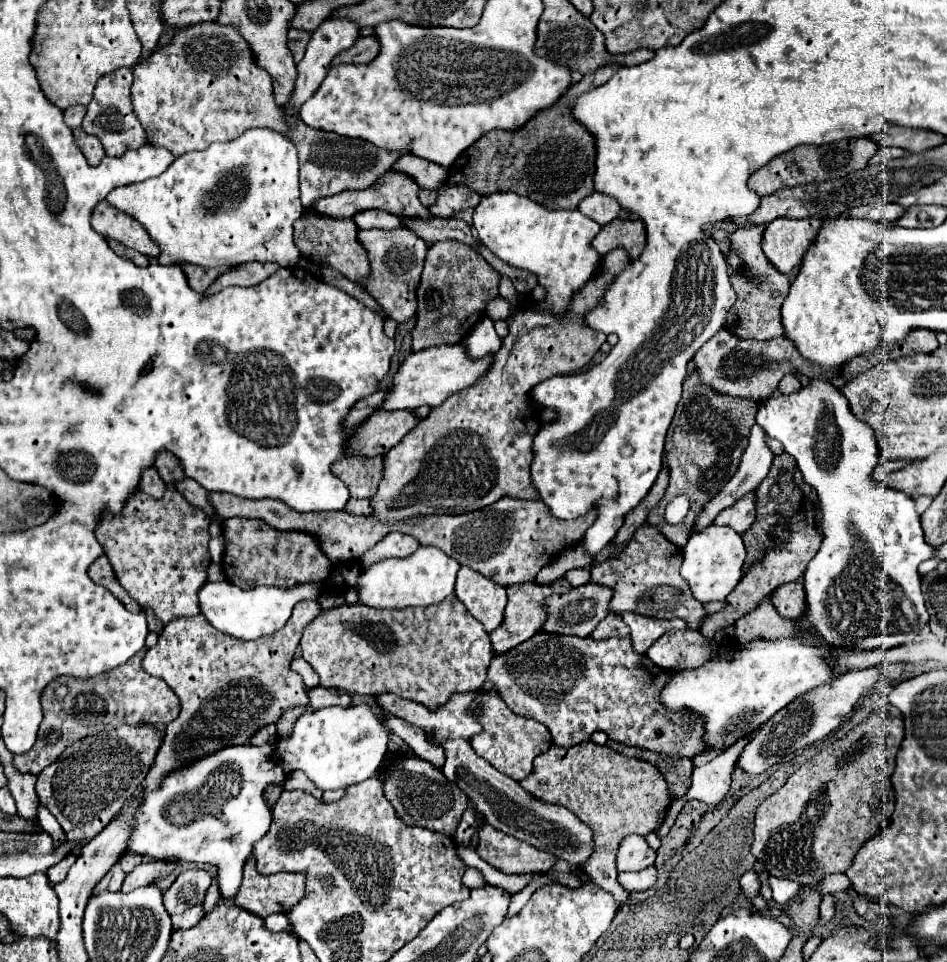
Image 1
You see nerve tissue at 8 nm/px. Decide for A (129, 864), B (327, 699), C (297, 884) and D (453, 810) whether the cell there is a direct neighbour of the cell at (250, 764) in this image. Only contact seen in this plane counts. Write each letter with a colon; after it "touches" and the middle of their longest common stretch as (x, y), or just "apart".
A: touches (133, 851)
B: touches (329, 706)
C: touches (242, 876)
D: touches (381, 761)

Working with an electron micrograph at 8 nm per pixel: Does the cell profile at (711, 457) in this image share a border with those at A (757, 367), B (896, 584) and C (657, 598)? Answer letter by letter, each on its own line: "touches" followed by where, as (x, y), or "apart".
A: touches (718, 391)
B: touches (756, 412)
C: touches (663, 535)

